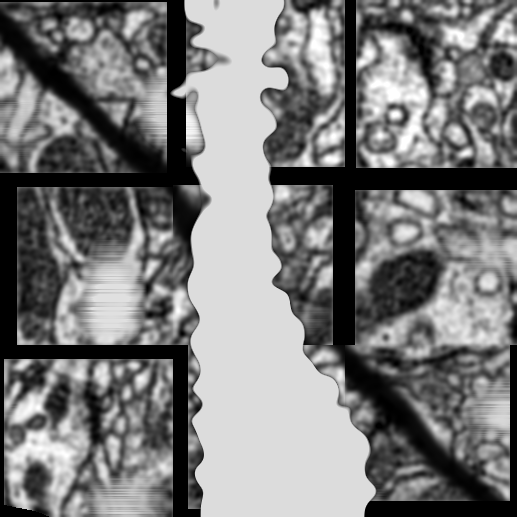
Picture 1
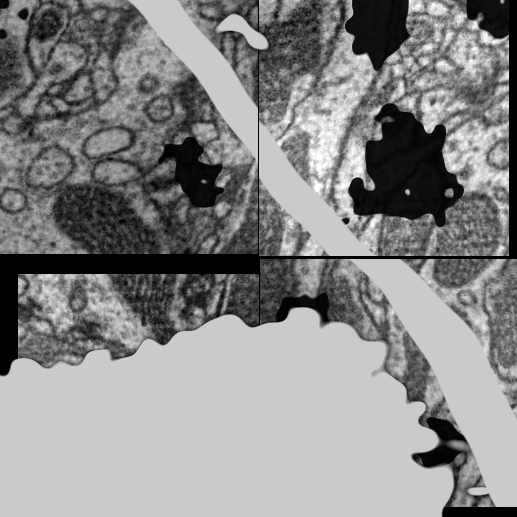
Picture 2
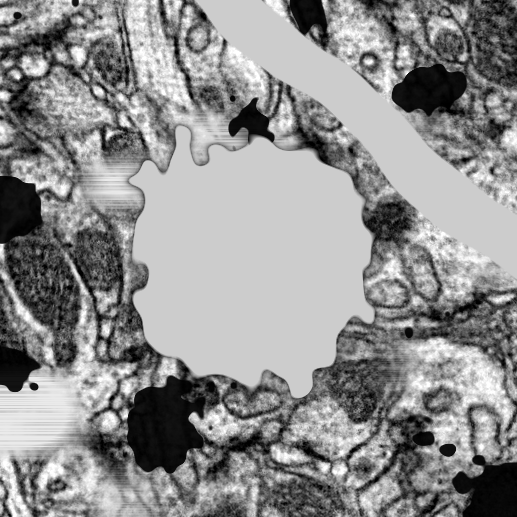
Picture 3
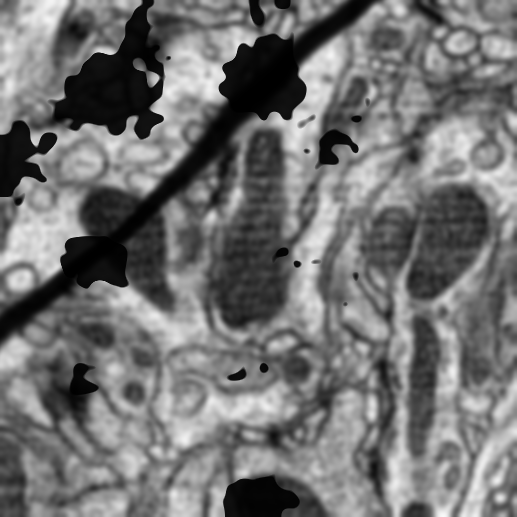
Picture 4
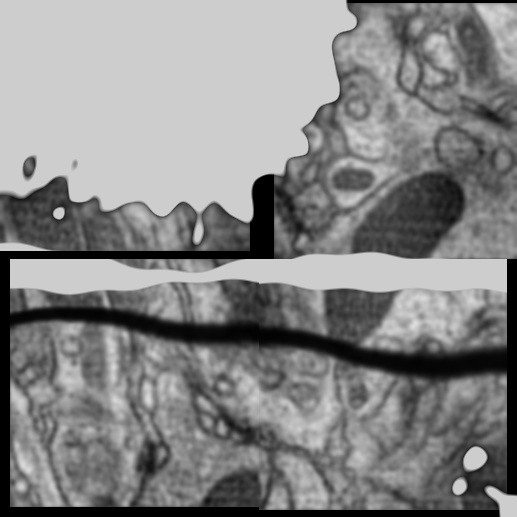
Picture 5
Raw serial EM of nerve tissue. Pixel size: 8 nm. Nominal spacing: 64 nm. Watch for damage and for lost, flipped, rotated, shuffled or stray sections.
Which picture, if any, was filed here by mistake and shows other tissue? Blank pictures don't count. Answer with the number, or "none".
none

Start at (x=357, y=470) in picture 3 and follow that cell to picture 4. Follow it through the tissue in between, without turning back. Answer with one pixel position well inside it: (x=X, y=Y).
(x=102, y=428)

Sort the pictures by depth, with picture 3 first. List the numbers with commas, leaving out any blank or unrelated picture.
3, 1, 2, 4, 5

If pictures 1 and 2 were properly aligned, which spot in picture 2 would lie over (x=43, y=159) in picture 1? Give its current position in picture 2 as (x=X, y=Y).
(x=496, y=219)

